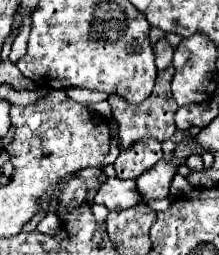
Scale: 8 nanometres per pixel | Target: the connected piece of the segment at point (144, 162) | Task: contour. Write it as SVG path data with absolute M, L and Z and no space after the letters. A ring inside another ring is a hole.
M140 140L136 146L130 146L128 150L120 152L120 156L114 162L116 176L120 180L136 180L140 174L150 170L158 160L162 158L160 142L154 140Z

